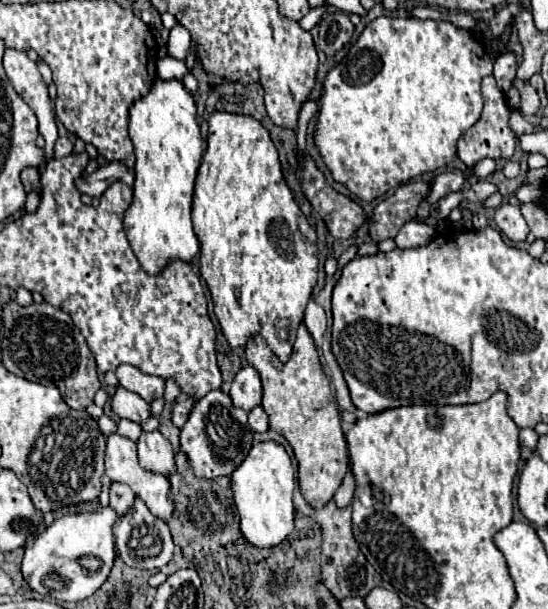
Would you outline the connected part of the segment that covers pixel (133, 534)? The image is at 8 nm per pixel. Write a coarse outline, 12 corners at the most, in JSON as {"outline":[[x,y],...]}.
{"outline":[[141,499],[115,525],[129,567],[161,569],[173,557],[167,523]]}

